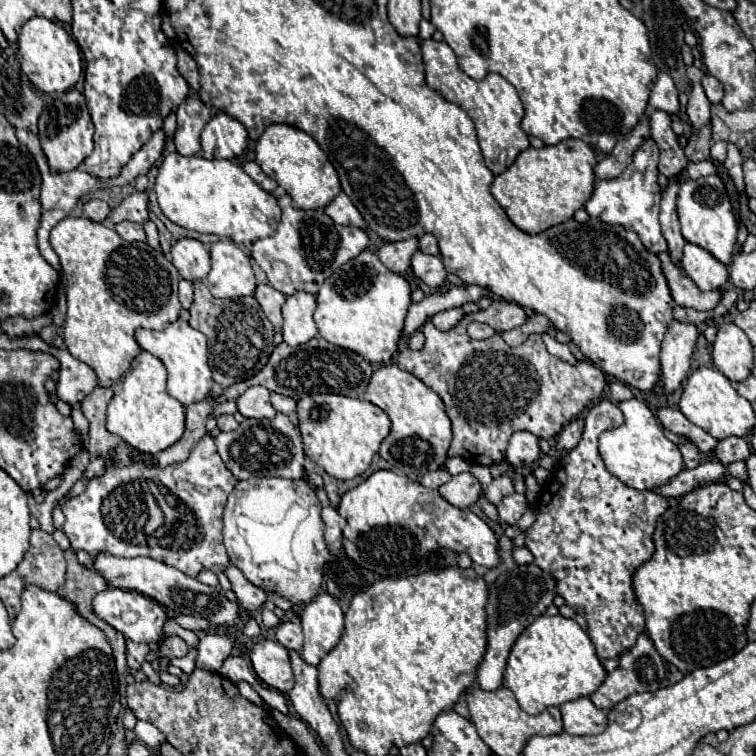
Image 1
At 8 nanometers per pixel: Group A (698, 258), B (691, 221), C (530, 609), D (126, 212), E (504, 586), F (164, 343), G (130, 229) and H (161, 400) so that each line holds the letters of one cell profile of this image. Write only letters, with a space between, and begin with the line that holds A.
A
B
C E
D
F
G
H

